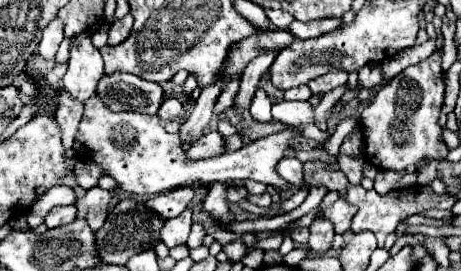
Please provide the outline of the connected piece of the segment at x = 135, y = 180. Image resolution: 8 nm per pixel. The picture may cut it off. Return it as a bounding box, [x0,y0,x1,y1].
[74,95,304,197]

